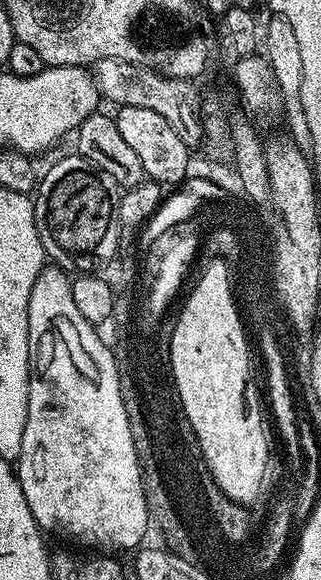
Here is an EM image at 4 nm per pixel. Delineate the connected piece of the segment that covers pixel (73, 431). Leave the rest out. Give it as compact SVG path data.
M56 265L44 266L42 273L37 277L37 281L33 283L33 289L29 295L31 380L29 381L29 413L25 417L25 434L21 441L21 453L17 460L19 484L25 493L25 501L29 501L29 509L33 513L33 517L39 522L39 526L44 532L64 531L65 534L72 535L77 542L84 543L87 546L84 548L98 549L103 553L119 553L115 551L131 550L131 552L134 552L144 542L142 539L147 535L149 508L147 506L147 494L143 488L142 469L139 467L137 449L134 448L133 434L130 433L129 407L122 395L122 386L119 384L119 367L114 354L98 337L96 324L90 323L81 313L81 309L77 309L77 301L73 301L71 280L72 276L62 267Z

